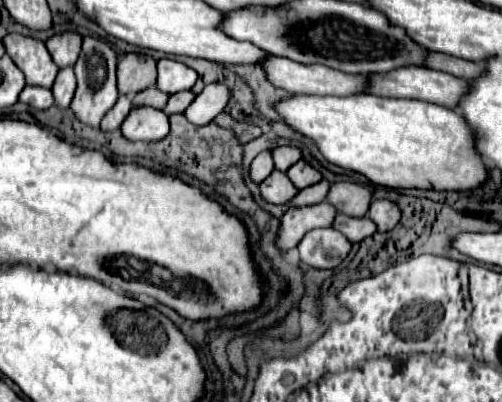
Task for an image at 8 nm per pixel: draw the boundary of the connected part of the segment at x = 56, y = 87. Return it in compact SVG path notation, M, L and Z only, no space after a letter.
M66 67L60 69L54 85L52 85L52 93L54 93L54 101L60 109L66 109L74 97L74 89L76 89L76 77L74 77L74 69Z

